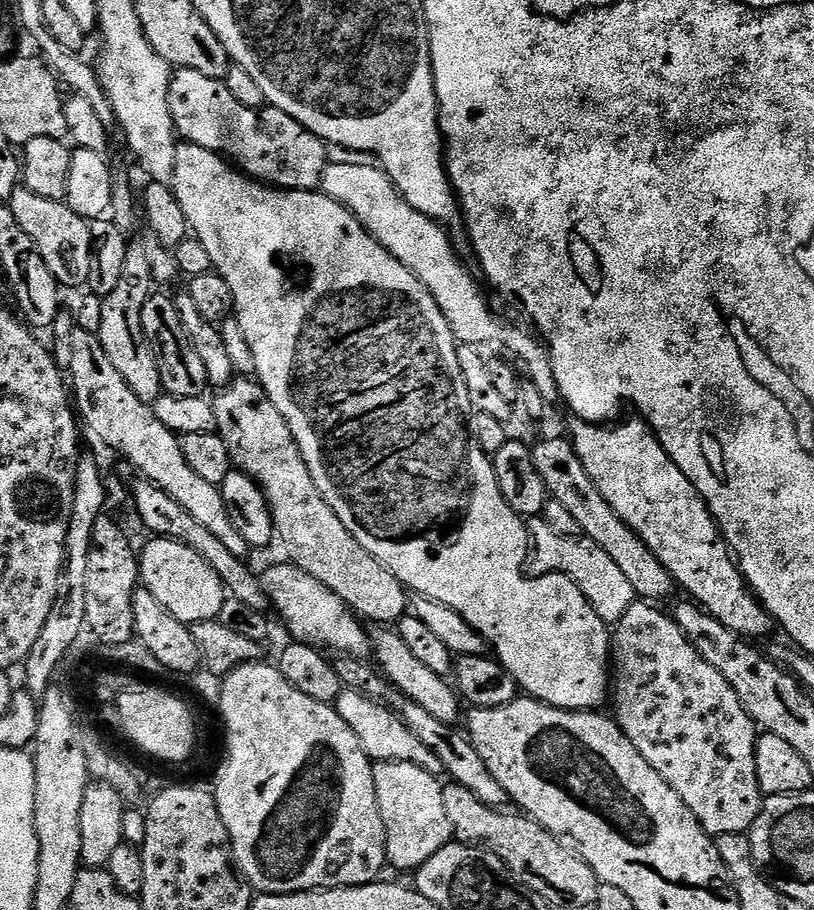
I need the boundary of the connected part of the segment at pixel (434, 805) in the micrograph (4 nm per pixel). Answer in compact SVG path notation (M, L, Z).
M377 760L373 763L372 773L374 774L374 794L378 798L378 810L382 814L382 826L386 834L387 863L391 867L393 864L400 872L411 873L423 866L426 858L432 858L434 854L438 854L438 850L453 843L452 827L446 818L446 805L442 803L444 784L441 777L422 770L422 766L401 760Z

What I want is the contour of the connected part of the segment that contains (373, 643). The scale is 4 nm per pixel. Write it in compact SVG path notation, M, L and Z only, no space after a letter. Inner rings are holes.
M373 627L370 632L370 648L374 656L376 652L377 661L375 660L375 663L378 665L379 671L383 673L392 687L398 689L402 694L406 694L414 702L418 702L418 706L423 706L431 716L438 718L438 722L446 722L450 725L457 723L456 719L460 716L462 701L455 687L445 677L434 674L434 670L430 670L430 666L425 666L411 652L410 646L406 646L406 642L402 642L399 631L395 627Z

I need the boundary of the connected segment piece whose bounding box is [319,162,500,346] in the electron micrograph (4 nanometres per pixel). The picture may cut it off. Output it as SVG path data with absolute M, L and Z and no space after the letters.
M329 163L320 179L319 191L355 214L362 227L424 283L460 344L484 346L487 340L498 339L500 320L488 313L488 300L480 289L481 281L476 281L471 270L460 261L448 237L449 229L439 220L432 220L416 210L383 167L372 164Z

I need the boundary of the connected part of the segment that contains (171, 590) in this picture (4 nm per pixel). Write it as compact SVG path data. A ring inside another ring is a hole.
M152 538L144 549L142 547L139 549L138 555L143 587L148 588L150 594L154 594L154 598L158 598L158 602L162 602L162 606L166 606L166 610L170 610L170 614L174 614L174 618L191 626L203 620L214 620L219 617L222 602L226 599L226 589L224 583L218 578L214 566L210 566L210 562L206 562L206 558L202 558L202 554L190 550L190 546L177 540Z

